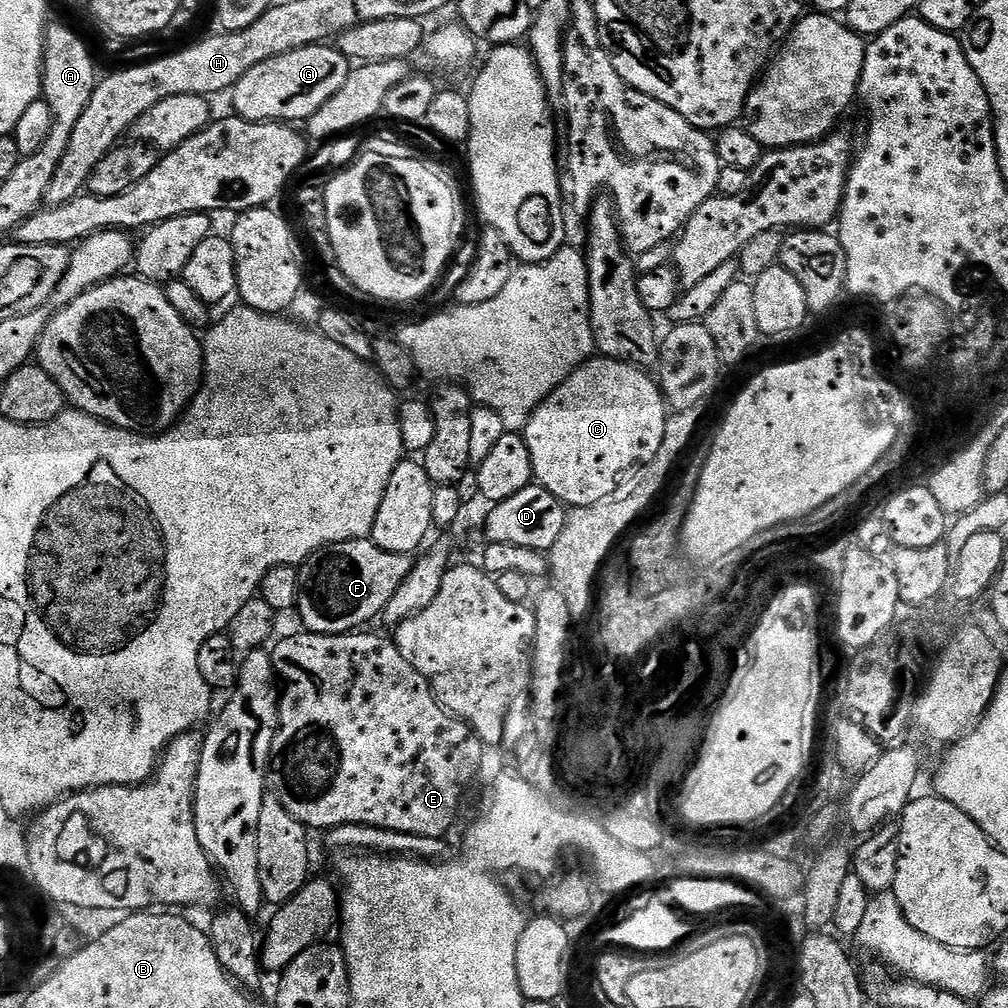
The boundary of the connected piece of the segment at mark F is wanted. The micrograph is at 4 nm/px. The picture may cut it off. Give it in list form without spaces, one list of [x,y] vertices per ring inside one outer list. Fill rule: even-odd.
[[[372,539],[367,540],[347,540],[346,542],[338,542],[337,544],[328,544],[324,548],[320,548],[314,554],[310,554],[304,559],[303,564],[298,568],[298,592],[296,594],[295,611],[300,612],[300,620],[305,629],[310,632],[321,632],[322,634],[330,634],[331,636],[340,636],[343,632],[351,632],[360,630],[365,627],[367,620],[372,620],[381,615],[386,606],[386,602],[390,602],[390,598],[394,598],[394,590],[398,590],[398,586],[402,586],[402,582],[406,582],[406,574],[410,574],[414,560],[411,555],[401,554],[399,552],[387,552],[378,547]]]

